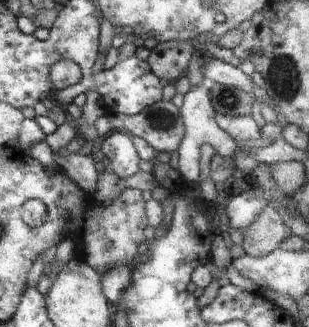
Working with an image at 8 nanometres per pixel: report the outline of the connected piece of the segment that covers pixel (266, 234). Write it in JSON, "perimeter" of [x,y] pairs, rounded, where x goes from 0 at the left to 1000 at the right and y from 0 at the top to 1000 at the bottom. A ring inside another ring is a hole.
{"perimeter":[[[867,630],[780,716],[793,777],[841,789],[874,777],[880,765],[906,761],[906,746],[935,722],[935,700],[913,679],[896,642]]]}

